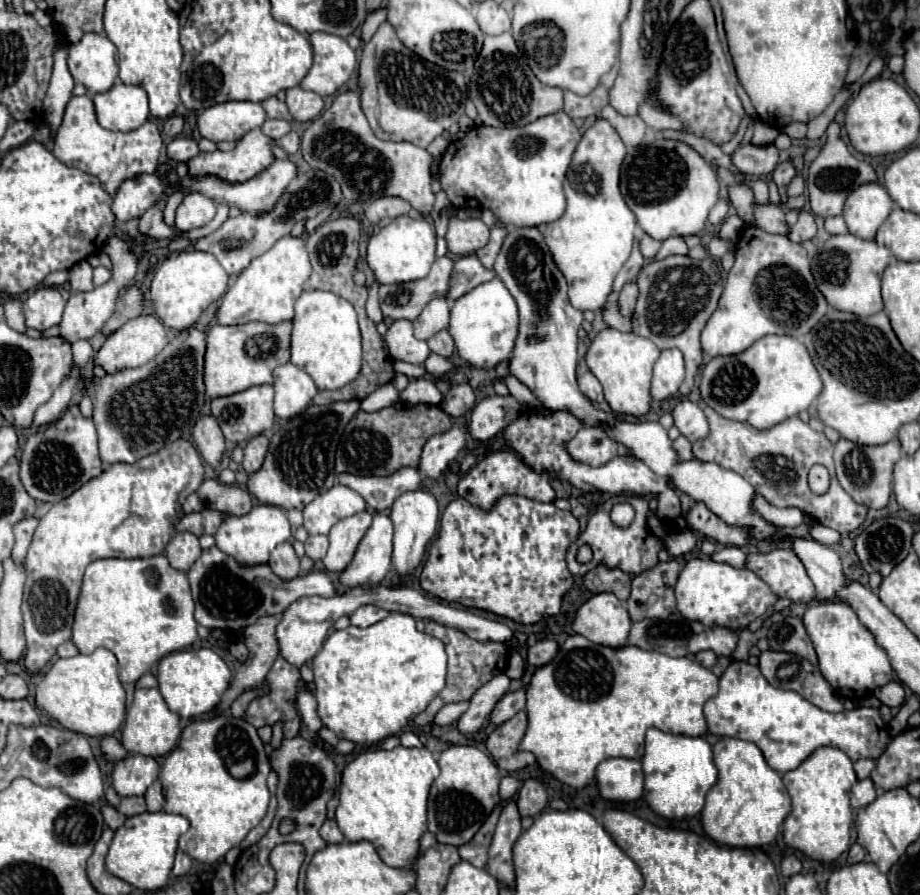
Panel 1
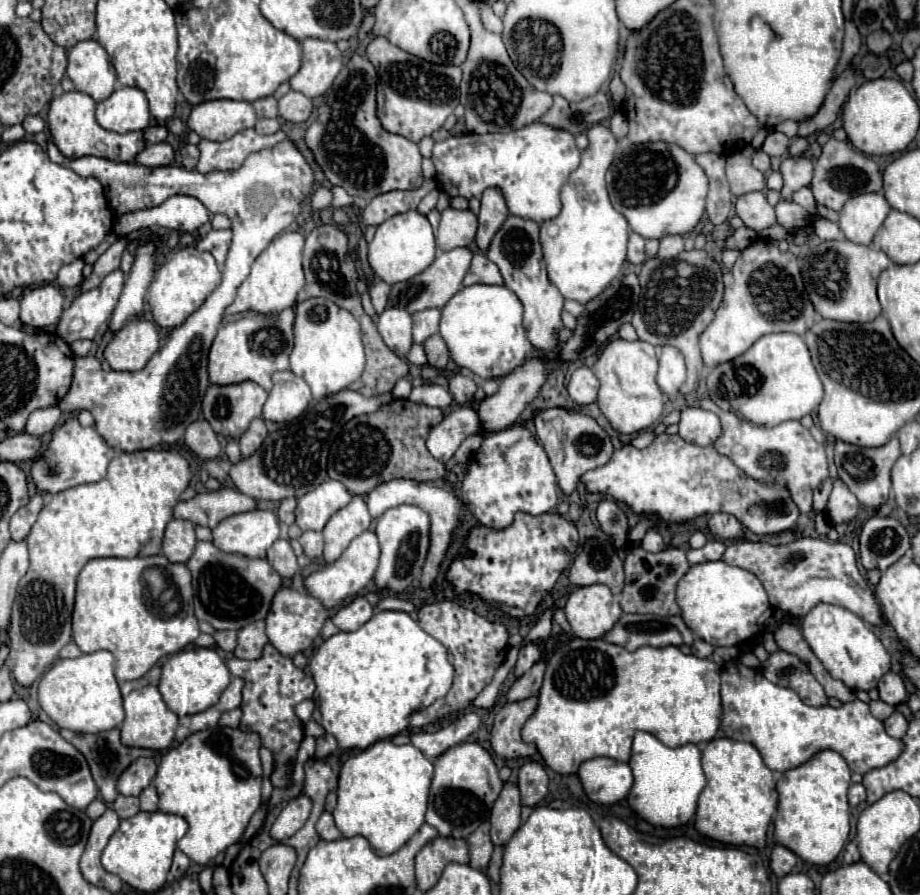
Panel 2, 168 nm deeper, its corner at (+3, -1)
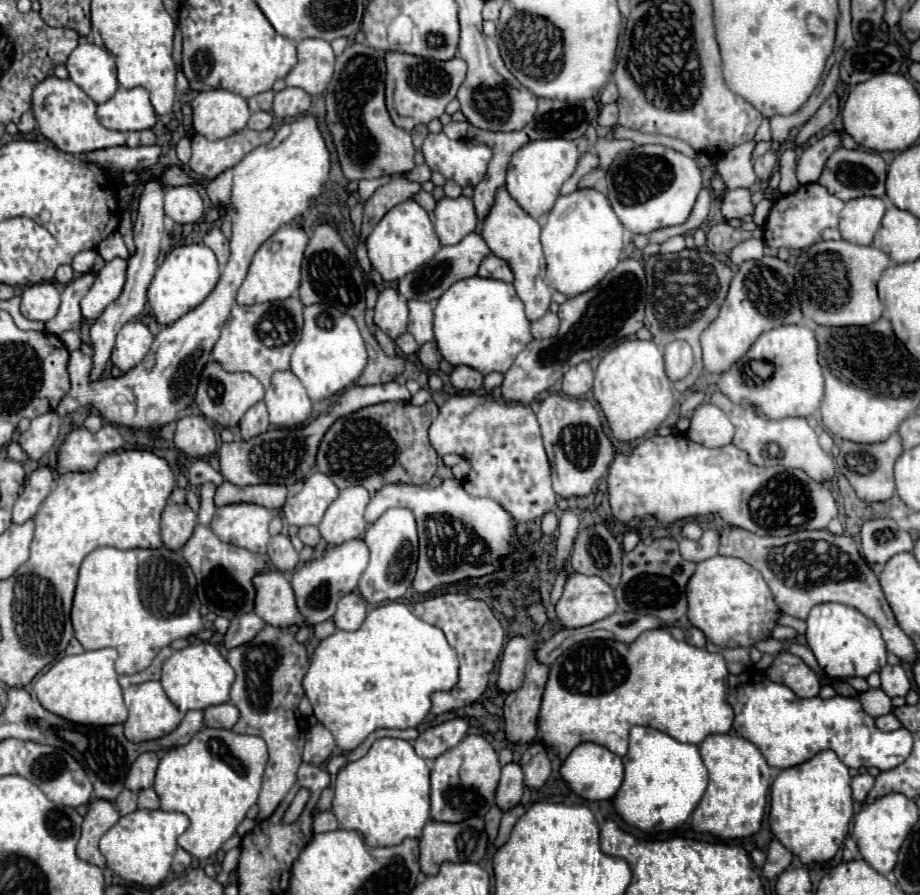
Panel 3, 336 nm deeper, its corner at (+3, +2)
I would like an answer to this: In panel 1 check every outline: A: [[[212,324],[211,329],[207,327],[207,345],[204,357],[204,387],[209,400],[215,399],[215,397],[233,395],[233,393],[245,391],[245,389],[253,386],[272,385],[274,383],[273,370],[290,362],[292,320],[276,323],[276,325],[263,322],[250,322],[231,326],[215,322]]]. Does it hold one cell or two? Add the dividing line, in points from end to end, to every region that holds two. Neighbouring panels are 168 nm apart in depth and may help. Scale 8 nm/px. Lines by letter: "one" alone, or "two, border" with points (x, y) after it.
A: one

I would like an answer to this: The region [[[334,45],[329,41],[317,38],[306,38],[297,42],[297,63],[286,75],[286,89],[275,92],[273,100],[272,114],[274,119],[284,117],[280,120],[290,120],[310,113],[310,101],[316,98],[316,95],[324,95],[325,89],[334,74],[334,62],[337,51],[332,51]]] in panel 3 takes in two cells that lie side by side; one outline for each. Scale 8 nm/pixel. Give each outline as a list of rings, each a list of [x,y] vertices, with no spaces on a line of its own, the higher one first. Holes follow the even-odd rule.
[[[306,38],[297,42],[297,63],[286,75],[286,86],[300,87],[311,97],[316,98],[316,95],[324,95],[325,89],[334,74],[334,62],[337,51],[332,51],[334,45],[329,41],[324,41],[317,38]]]
[[[287,86],[283,91],[275,92],[272,114],[274,119],[290,120],[310,113],[310,101],[313,97],[300,87]]]

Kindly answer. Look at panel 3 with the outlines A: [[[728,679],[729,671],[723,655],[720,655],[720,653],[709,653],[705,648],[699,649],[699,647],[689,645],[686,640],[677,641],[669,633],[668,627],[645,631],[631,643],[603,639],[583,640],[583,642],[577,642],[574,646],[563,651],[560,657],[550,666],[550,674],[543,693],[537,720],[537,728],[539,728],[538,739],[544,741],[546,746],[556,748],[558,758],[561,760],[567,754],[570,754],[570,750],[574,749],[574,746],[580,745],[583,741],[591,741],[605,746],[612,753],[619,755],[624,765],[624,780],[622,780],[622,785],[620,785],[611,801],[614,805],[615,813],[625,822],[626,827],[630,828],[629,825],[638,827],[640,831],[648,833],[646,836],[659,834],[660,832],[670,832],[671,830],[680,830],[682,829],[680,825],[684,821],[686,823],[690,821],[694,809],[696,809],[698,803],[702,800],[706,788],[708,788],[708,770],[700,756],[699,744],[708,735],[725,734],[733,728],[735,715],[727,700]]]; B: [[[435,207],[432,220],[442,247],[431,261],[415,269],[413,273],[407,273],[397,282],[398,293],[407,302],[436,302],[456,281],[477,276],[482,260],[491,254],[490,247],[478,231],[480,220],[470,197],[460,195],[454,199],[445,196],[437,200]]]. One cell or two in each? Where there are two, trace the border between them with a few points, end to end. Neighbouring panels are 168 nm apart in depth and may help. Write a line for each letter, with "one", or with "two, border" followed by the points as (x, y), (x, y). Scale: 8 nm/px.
A: two, border (698, 745), (677, 740), (652, 726), (635, 724), (628, 731), (627, 750), (620, 757)
B: two, border (477, 231), (466, 234), (454, 244), (442, 246)

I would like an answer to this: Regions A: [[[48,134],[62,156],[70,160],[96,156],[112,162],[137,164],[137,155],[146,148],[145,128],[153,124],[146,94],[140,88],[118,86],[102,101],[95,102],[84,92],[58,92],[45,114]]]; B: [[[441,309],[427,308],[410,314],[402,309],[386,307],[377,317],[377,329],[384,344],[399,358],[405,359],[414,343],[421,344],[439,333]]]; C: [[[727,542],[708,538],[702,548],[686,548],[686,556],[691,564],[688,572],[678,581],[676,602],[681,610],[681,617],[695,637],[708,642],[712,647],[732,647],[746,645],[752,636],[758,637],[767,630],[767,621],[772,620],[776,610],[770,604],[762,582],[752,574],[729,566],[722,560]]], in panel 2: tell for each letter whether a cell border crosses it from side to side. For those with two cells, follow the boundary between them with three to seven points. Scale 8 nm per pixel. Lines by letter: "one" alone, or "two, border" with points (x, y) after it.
A: two, border (96, 103), (94, 106), (95, 119), (106, 129), (119, 133), (136, 129), (143, 130)
B: two, border (411, 314), (412, 339), (415, 342)
C: two, border (721, 560), (703, 561), (691, 565)

